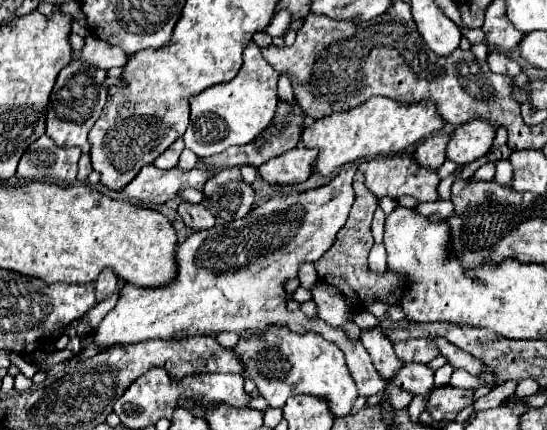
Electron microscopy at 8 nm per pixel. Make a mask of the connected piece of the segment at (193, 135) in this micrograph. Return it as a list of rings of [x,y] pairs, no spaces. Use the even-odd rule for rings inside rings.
[[[250,42],[244,50],[244,64],[234,80],[226,84],[216,84],[206,88],[198,96],[190,100],[190,124],[184,134],[186,148],[196,152],[198,156],[212,156],[224,152],[230,146],[250,144],[258,138],[274,120],[278,96],[276,96],[278,74],[274,68],[262,58],[260,48]]]

